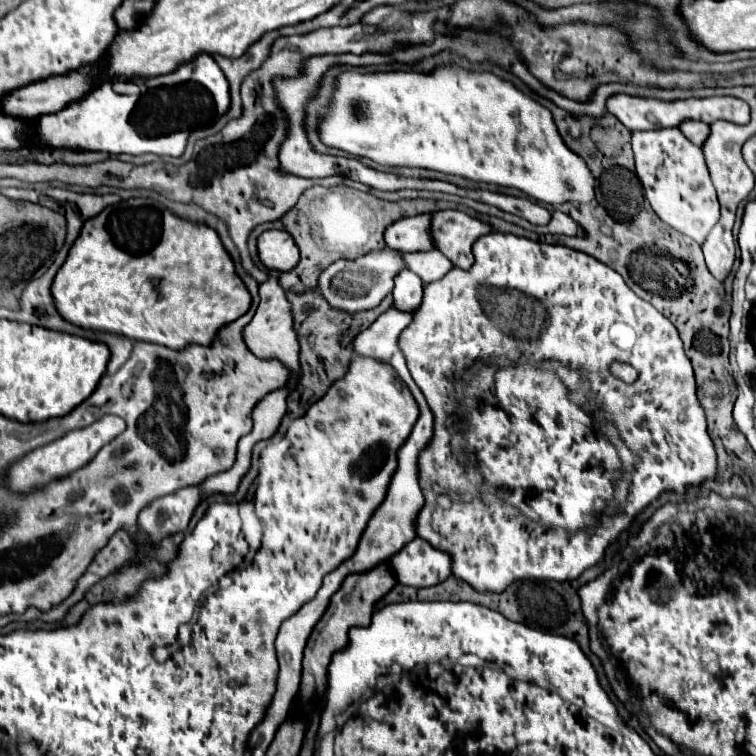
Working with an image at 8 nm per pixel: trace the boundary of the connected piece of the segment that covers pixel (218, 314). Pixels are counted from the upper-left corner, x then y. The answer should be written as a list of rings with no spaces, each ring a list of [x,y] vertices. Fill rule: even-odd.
[[[129,199],[129,201],[119,201],[111,207],[105,207],[99,215],[95,215],[95,219],[87,219],[87,223],[81,229],[81,235],[75,239],[75,243],[67,255],[67,261],[57,271],[55,281],[51,285],[51,297],[53,297],[55,309],[59,309],[59,315],[63,319],[67,319],[67,323],[75,323],[77,327],[91,329],[91,331],[123,335],[131,341],[149,341],[149,343],[165,345],[171,349],[183,349],[191,343],[209,345],[213,341],[215,333],[219,331],[219,327],[223,327],[225,323],[231,323],[237,317],[241,317],[243,313],[247,313],[247,309],[251,305],[249,291],[247,291],[245,283],[239,279],[239,275],[235,273],[235,265],[233,265],[231,257],[223,249],[219,235],[213,229],[207,229],[205,225],[195,227],[193,223],[187,223],[187,221],[181,221],[179,217],[175,217],[167,207],[165,207],[165,211],[155,209],[155,207],[161,207],[161,205],[155,203],[153,199]]]

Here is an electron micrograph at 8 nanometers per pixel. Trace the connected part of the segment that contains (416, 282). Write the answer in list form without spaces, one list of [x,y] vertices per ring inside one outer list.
[[[403,269],[395,277],[393,287],[393,307],[399,311],[415,311],[423,299],[423,281],[409,269]]]

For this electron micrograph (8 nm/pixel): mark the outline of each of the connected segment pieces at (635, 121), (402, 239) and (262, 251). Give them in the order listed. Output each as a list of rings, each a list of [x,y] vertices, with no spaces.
[[[617,93],[607,99],[607,111],[611,111],[631,131],[677,127],[685,119],[697,119],[703,123],[713,123],[717,119],[723,119],[723,121],[731,121],[737,125],[745,125],[749,123],[749,115],[751,115],[751,109],[747,107],[747,103],[743,103],[743,99],[735,99],[729,95],[717,95],[717,97],[705,97],[705,99],[689,97],[689,99],[677,99],[677,101],[661,101],[653,97],[633,97],[633,95]]]
[[[415,215],[403,217],[395,221],[385,231],[385,245],[399,253],[415,253],[433,249],[433,241],[429,235],[429,219],[431,215]]]
[[[265,231],[257,239],[259,259],[267,269],[289,271],[299,261],[299,249],[287,231]]]

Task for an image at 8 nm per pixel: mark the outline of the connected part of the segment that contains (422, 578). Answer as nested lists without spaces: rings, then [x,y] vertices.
[[[415,537],[389,559],[389,569],[401,585],[427,587],[437,585],[451,575],[451,559],[429,541]]]

